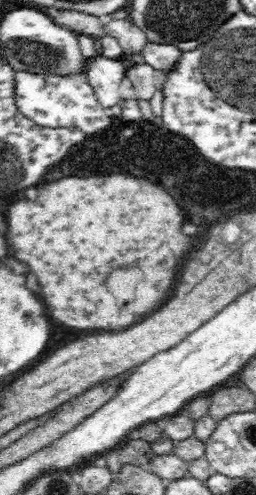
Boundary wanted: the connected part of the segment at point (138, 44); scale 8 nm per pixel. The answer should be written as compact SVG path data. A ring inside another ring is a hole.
M104 19L105 27L103 31L106 36L111 36L118 42L118 46L130 54L144 56L144 47L148 44L146 33L140 27L134 25L129 19Z

